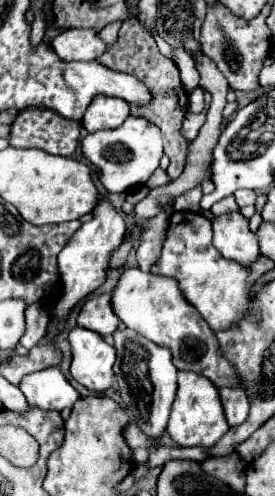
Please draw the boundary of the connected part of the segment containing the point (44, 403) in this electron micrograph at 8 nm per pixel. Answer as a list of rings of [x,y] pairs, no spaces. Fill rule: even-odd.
[[[57,366],[27,374],[19,388],[25,392],[25,398],[31,406],[43,410],[61,412],[63,408],[73,408],[73,404],[79,400],[77,390],[67,382]]]

